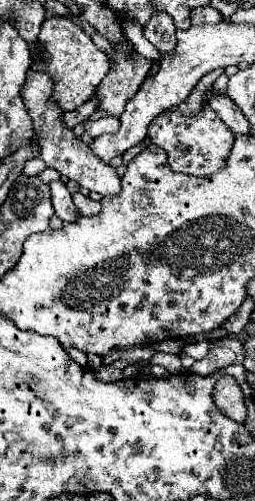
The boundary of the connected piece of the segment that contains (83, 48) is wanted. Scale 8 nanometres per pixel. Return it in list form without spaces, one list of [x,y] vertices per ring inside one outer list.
[[[51,17],[43,21],[37,39],[37,49],[33,49],[31,71],[49,73],[53,79],[51,101],[63,107],[63,111],[73,111],[93,97],[97,85],[109,71],[109,63],[107,55],[95,47],[91,37],[79,25],[75,25],[71,19],[65,17]]]

